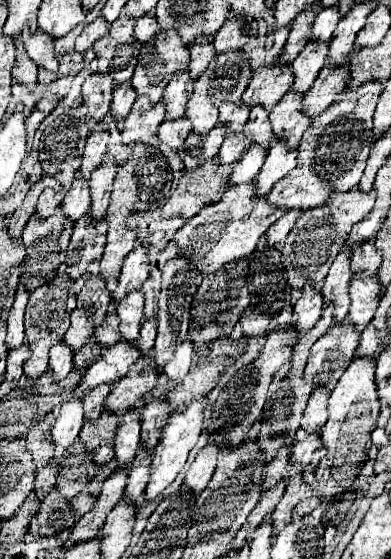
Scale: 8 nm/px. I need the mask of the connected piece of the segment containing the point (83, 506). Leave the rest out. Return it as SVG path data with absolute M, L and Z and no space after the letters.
M81 492L79 496L75 496L75 498L71 500L71 506L73 506L73 512L75 512L75 514L83 514L83 512L87 512L87 510L91 508L93 500L95 500L93 496L89 496L89 494Z

